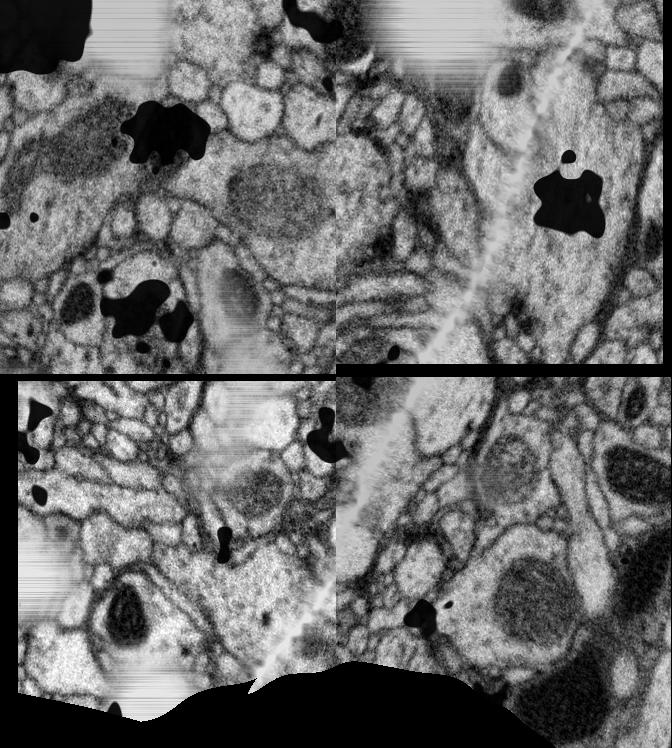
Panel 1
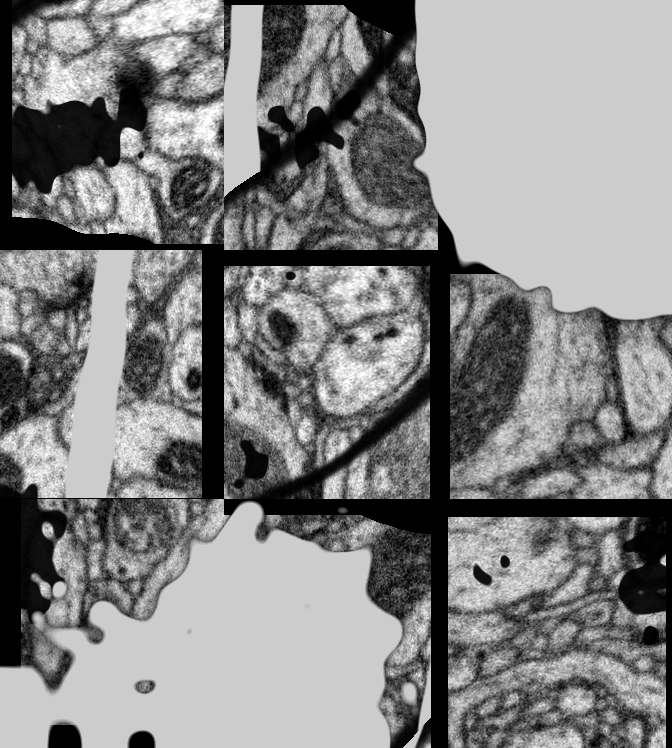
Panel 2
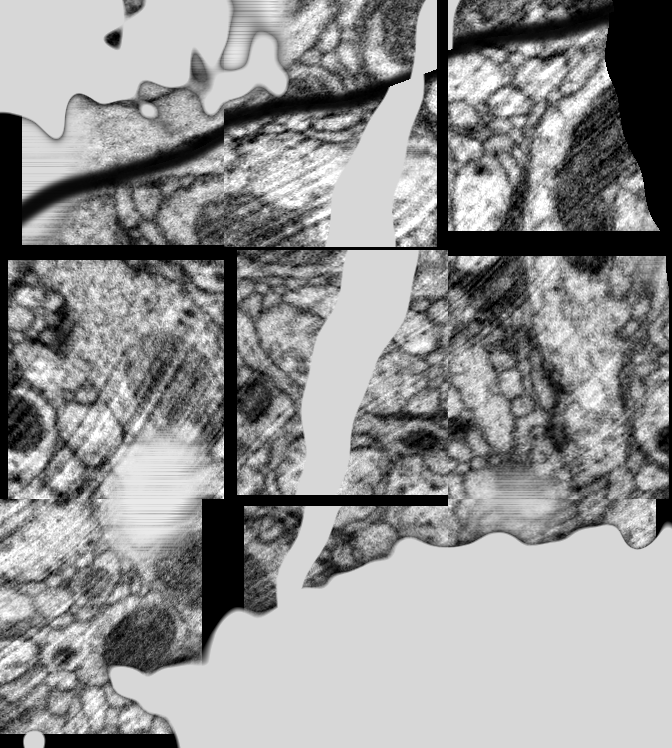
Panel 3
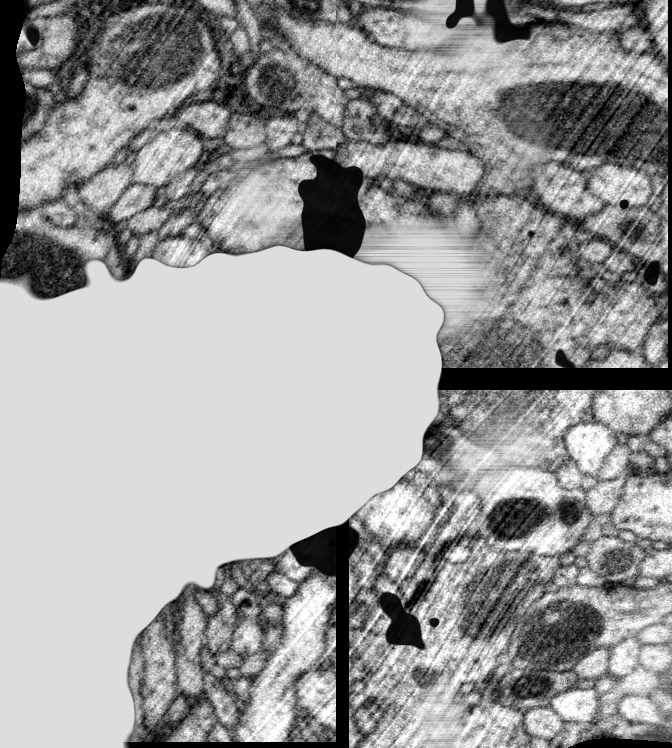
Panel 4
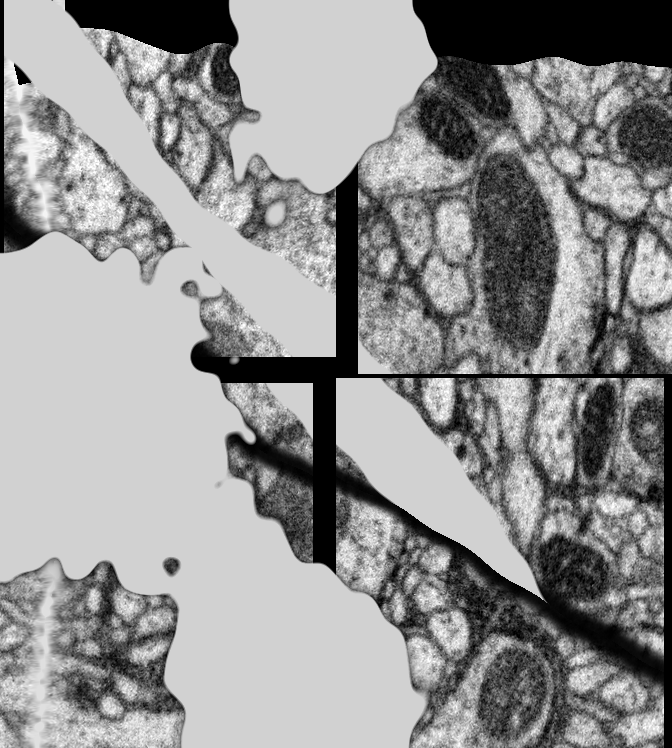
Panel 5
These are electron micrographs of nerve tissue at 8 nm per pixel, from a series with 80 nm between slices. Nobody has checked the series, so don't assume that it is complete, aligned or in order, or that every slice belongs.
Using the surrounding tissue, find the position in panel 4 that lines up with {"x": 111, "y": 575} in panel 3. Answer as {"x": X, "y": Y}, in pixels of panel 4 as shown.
{"x": 593, "y": 560}

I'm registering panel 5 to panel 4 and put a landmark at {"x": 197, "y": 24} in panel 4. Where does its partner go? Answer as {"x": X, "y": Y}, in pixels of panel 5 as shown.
{"x": 543, "y": 651}

